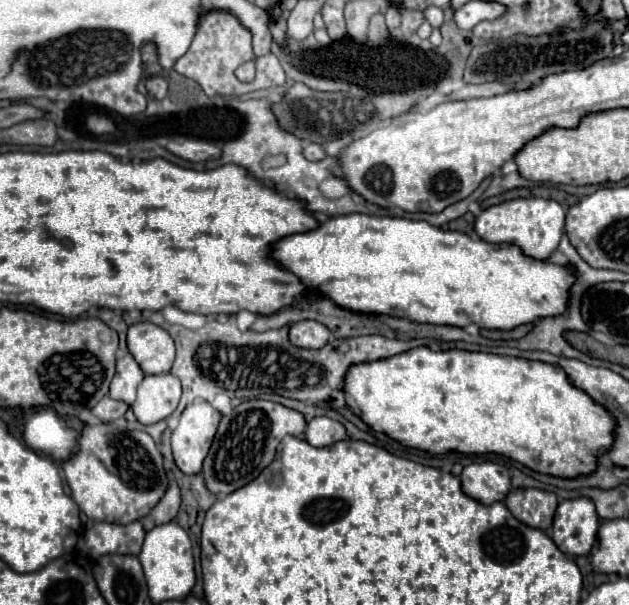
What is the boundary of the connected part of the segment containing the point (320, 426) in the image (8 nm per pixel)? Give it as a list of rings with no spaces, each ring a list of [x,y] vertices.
[[[317,416],[313,418],[309,424],[307,424],[307,432],[305,432],[305,440],[311,444],[311,446],[331,446],[339,440],[345,440],[347,438],[347,432],[345,432],[345,426],[337,420],[331,420],[327,416]]]

